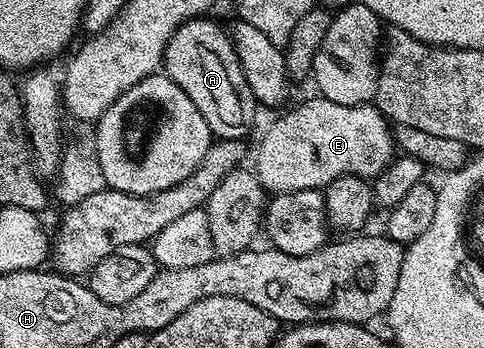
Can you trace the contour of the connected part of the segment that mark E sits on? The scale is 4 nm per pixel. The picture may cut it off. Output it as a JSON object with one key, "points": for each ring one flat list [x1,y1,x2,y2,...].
{"points":[[313,97,280,115,258,146,258,182,271,195,317,190,345,174,373,180,396,157,391,123,377,105,349,106]]}

